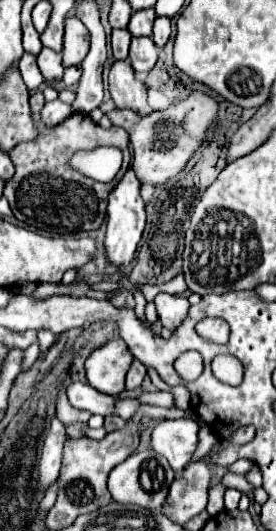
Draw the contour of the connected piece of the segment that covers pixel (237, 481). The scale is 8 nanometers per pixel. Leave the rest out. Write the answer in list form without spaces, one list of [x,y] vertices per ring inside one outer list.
[[[225,473],[225,477],[221,479],[221,483],[223,483],[227,488],[239,489],[239,491],[243,491],[243,493],[247,493],[247,495],[251,495],[251,493],[253,493],[253,487],[245,481],[245,475]]]

